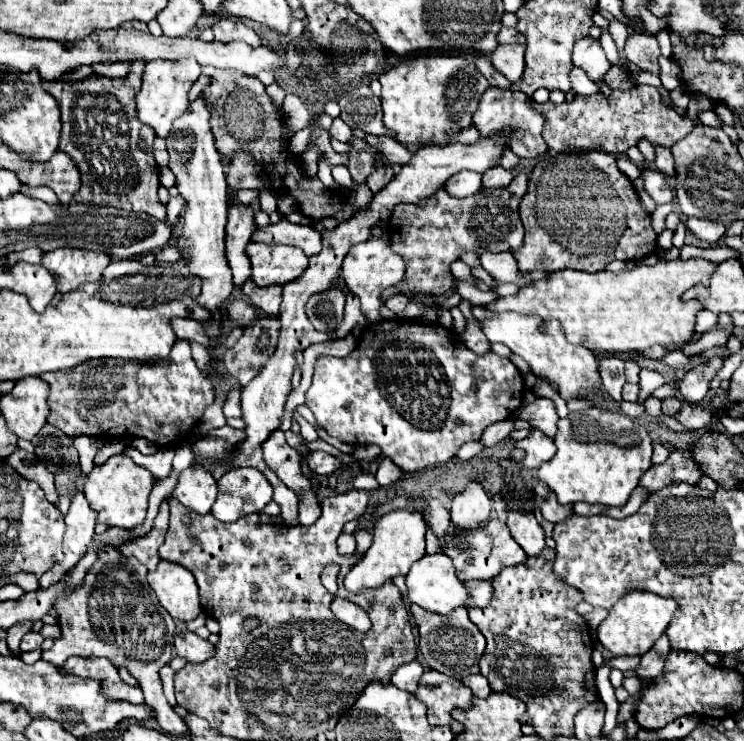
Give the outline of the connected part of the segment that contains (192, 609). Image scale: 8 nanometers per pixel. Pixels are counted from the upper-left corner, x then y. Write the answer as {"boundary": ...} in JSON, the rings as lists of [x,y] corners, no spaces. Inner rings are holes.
{"boundary":[[[162,559],[156,571],[148,573],[148,581],[172,619],[192,621],[202,613],[196,579],[182,565]]]}

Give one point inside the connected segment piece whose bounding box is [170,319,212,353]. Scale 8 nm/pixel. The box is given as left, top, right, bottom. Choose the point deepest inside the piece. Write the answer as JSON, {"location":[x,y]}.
{"location":[184,328]}

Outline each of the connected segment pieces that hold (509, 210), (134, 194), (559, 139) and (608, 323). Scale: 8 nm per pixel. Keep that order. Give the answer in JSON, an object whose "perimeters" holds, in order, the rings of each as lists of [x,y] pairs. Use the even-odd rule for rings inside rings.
{"perimeters":[[[[518,173],[504,189],[480,189],[476,195],[458,199],[440,187],[434,195],[418,203],[398,203],[390,215],[388,229],[392,249],[406,261],[406,275],[400,283],[388,287],[382,293],[382,299],[386,301],[396,293],[444,295],[454,285],[450,265],[458,261],[464,251],[474,251],[478,255],[482,251],[502,253],[522,247],[524,227],[518,205],[526,193],[526,183],[528,175]]],[[[132,63],[132,73],[126,79],[92,77],[84,79],[84,83],[46,81],[44,87],[54,95],[62,111],[60,151],[68,153],[82,173],[82,187],[74,195],[76,203],[112,205],[163,220],[166,205],[157,197],[158,165],[152,155],[152,141],[156,135],[152,127],[138,119],[134,103],[134,95],[140,91],[142,83],[142,71],[144,63]]],[[[632,85],[630,89],[614,89],[608,97],[602,93],[594,95],[576,95],[570,103],[564,101],[560,105],[546,101],[546,103],[536,103],[532,101],[530,107],[546,117],[546,125],[542,129],[544,141],[550,145],[550,149],[558,153],[582,153],[582,151],[608,151],[608,153],[626,153],[630,147],[636,146],[640,139],[646,139],[654,147],[666,147],[670,149],[676,141],[684,139],[692,131],[692,121],[682,119],[674,109],[664,107],[658,89],[648,87],[648,85]]],[[[686,259],[682,261],[658,261],[652,267],[632,267],[622,273],[598,271],[598,273],[582,273],[574,269],[562,269],[550,273],[546,281],[536,281],[532,287],[520,289],[514,297],[502,297],[496,303],[488,305],[490,311],[516,311],[524,315],[540,315],[544,321],[558,319],[564,327],[564,333],[570,343],[582,345],[590,351],[640,351],[652,345],[664,347],[680,347],[688,343],[696,333],[696,313],[704,307],[698,301],[682,301],[682,293],[694,285],[694,281],[702,281],[704,273],[712,273],[716,263],[706,259]]]]}

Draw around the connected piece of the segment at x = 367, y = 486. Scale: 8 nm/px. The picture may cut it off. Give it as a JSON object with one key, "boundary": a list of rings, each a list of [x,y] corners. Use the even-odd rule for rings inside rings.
{"boundary":[[[360,473],[360,475],[356,475],[354,487],[356,487],[356,489],[364,489],[364,491],[380,489],[380,485],[378,485],[378,481],[376,481],[376,477],[374,477],[372,473]]]}

